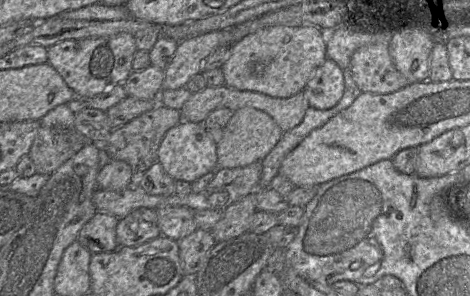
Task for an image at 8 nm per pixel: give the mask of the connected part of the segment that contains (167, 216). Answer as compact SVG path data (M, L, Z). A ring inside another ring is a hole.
M169 206L156 211L158 213L156 225L161 235L171 240L179 241L198 229L194 211L187 207Z

